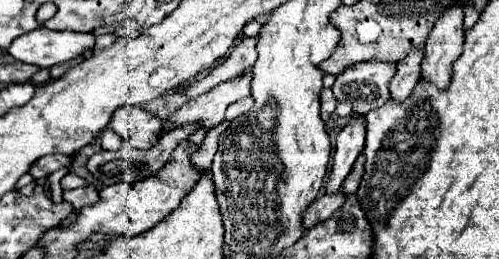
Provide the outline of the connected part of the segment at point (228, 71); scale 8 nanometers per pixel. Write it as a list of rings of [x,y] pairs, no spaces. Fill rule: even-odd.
[[[243,38],[237,46],[233,46],[229,58],[227,58],[223,64],[219,64],[217,68],[213,68],[207,78],[203,78],[203,80],[199,80],[199,82],[193,82],[193,84],[185,90],[187,98],[201,96],[203,92],[207,92],[209,88],[217,86],[219,82],[225,82],[225,80],[229,80],[229,78],[235,78],[239,72],[249,70],[249,68],[253,66],[253,62],[257,60],[255,44],[257,44],[257,38]]]

